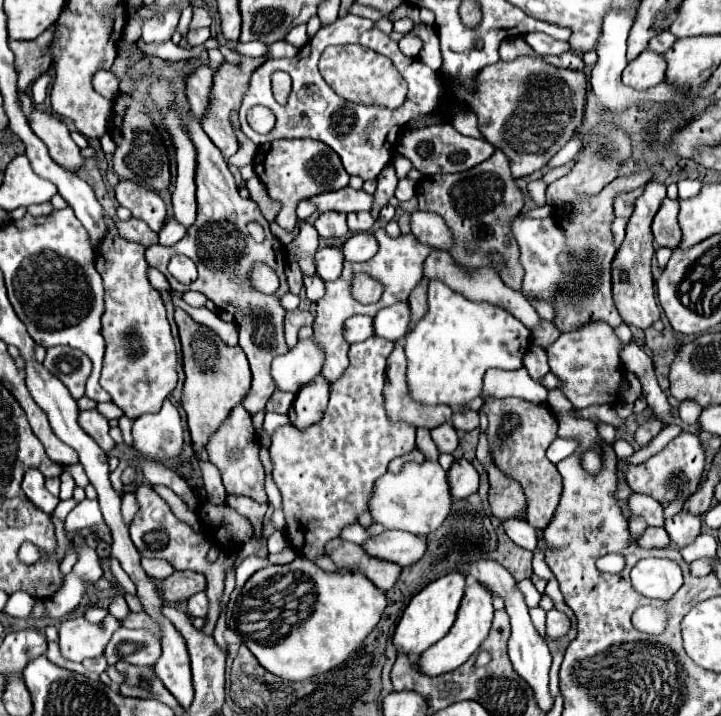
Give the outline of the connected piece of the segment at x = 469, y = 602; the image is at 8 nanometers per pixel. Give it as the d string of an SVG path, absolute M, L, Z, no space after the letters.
M472 583L466 587L462 603L460 603L460 611L456 615L456 621L452 625L452 629L448 631L446 637L442 637L436 645L432 645L430 649L426 649L420 655L420 661L416 661L416 667L420 673L428 675L428 677L436 677L448 671L454 671L456 667L460 667L462 663L468 661L468 657L480 649L480 643L488 637L488 629L492 625L492 615L494 615L494 607L492 607L492 595L488 595L488 589L480 587L480 583Z

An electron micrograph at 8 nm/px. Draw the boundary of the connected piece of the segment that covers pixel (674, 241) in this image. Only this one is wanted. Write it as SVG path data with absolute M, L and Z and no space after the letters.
M666 197L662 201L660 211L654 217L654 223L652 223L656 247L670 247L670 249L678 247L682 231L678 227L676 215L678 215L678 201L672 201L672 199Z

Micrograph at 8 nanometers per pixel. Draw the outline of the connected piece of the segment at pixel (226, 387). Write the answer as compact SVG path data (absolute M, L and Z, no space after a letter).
M176 309L176 325L182 341L182 353L184 353L184 391L182 391L182 407L188 417L188 429L192 435L192 447L196 455L204 449L208 443L208 437L218 429L218 425L224 423L228 413L234 405L242 403L244 391L248 391L248 385L252 381L248 359L240 347L226 347L220 337L214 337L214 331L210 331L204 325L194 323L188 313L182 309Z

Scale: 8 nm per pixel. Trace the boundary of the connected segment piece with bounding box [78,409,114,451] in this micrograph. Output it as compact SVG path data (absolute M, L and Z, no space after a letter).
M88 409L88 411L80 411L78 413L78 423L80 427L104 449L110 451L112 449L112 439L108 435L108 419L104 415L100 415L96 409Z

